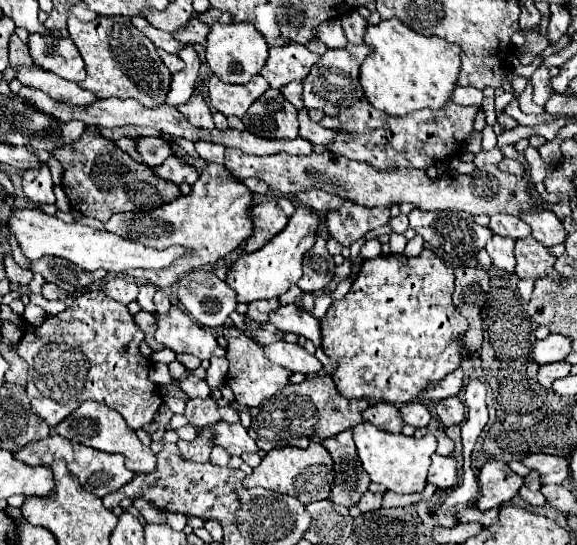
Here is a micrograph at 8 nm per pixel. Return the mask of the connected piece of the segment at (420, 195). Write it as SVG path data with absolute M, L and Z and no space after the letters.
M225 149L225 167L233 171L237 179L257 177L263 179L271 191L281 195L297 195L311 189L321 189L331 195L339 195L347 201L353 201L363 207L389 207L411 203L421 211L465 211L471 215L493 215L499 211L507 211L511 215L519 215L527 207L537 207L537 203L527 193L527 183L523 177L511 175L501 171L497 165L477 167L473 173L463 175L457 171L443 171L437 179L429 179L425 169L393 169L393 171L379 171L365 161L353 161L335 153L313 153L313 155L299 155L293 157L291 169L291 155L279 153L271 157L257 157L247 155L241 149Z

